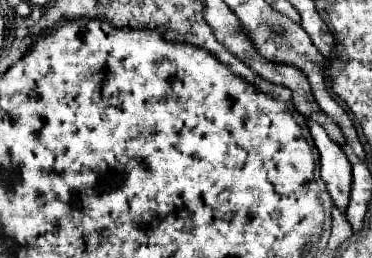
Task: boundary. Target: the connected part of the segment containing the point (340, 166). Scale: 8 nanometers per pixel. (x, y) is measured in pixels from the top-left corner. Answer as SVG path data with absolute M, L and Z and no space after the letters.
M307 119L307 127L321 155L321 179L325 181L333 203L337 203L337 207L345 211L349 203L349 183L351 183L349 163L345 155L341 155L341 147L337 147L337 143L329 139L327 131L317 121Z

